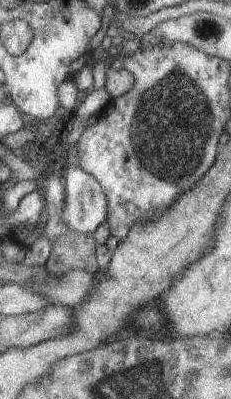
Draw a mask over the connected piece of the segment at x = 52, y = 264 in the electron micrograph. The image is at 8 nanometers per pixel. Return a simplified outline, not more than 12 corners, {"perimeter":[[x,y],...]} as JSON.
{"perimeter":[[68,229],[53,241],[45,269],[97,271],[92,233]]}

